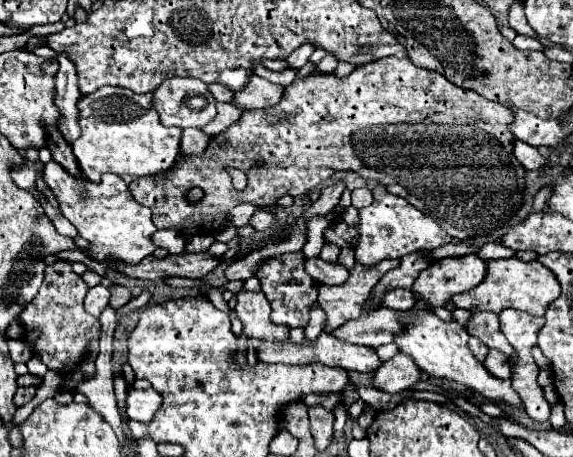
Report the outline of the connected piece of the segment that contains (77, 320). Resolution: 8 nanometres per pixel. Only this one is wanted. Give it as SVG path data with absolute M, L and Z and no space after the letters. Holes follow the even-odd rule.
M58 261L46 267L46 283L42 283L36 299L28 303L22 313L20 321L26 329L24 341L30 349L42 353L42 361L50 369L58 369L60 373L68 375L76 369L78 361L86 353L90 339L98 339L100 321L94 319L84 311L84 297L88 293L88 285L70 269L70 263ZM82 327L82 333L76 333Z

